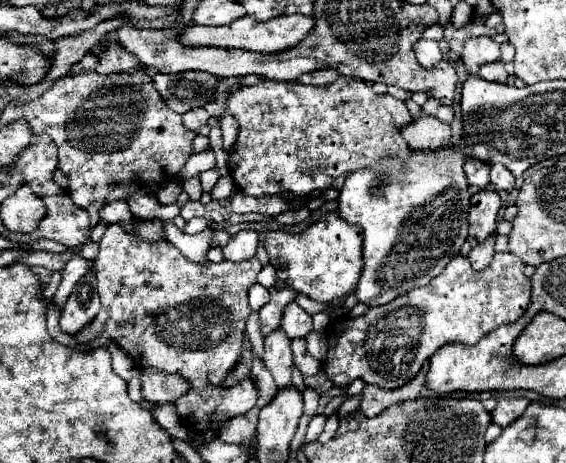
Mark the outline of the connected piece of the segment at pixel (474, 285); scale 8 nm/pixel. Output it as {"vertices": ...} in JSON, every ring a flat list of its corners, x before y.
{"vertices":[[510,252,494,254,492,264,482,272,474,272,468,258,456,256,428,286,414,288,362,316,334,318,324,332,328,340,324,372,328,366,328,378,338,388,356,378,384,390,408,384,444,344,472,346,494,328,518,320,530,304,530,278,522,270,522,260]]}

